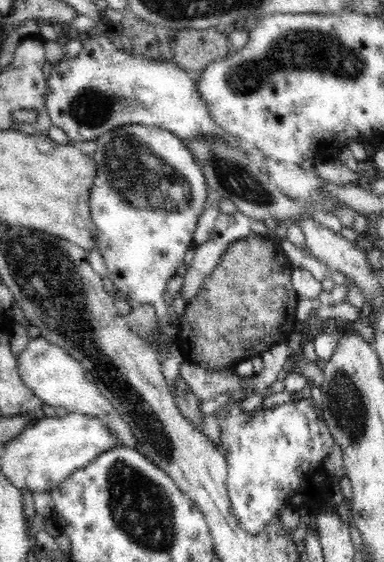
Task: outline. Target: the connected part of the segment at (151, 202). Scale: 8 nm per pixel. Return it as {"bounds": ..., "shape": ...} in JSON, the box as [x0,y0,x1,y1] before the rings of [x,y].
{"bounds":[91,125,209,343],"shape":[[[122,125],[105,132],[97,140],[97,150],[92,156],[98,173],[91,188],[91,218],[97,230],[96,246],[107,267],[107,278],[116,289],[128,296],[131,303],[148,303],[155,306],[158,323],[165,335],[178,343],[179,327],[171,324],[167,303],[163,299],[166,284],[177,274],[189,245],[193,245],[198,218],[205,210],[209,188],[202,166],[181,138],[170,131],[151,126]]]}

